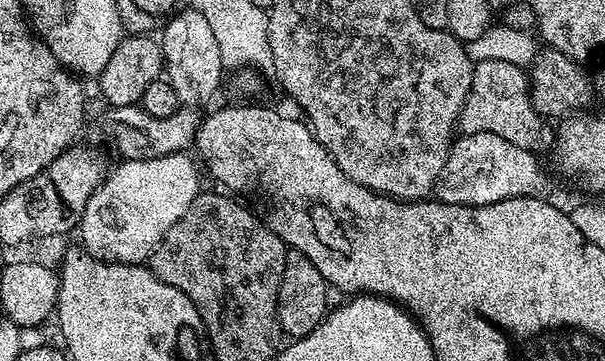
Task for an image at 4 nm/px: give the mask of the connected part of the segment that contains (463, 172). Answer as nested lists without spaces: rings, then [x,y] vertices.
[[[468,133],[450,146],[450,158],[438,176],[437,200],[449,205],[487,205],[513,197],[536,197],[545,194],[546,173],[539,154],[524,151],[508,139],[491,133]]]

